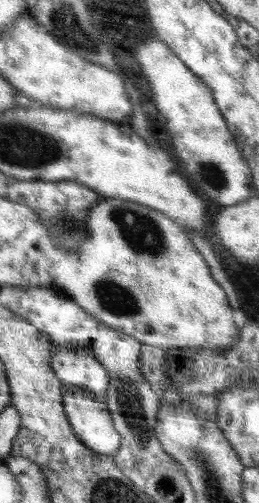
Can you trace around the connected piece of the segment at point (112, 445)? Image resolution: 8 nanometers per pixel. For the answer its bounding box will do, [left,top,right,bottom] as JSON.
[62,389,121,456]

